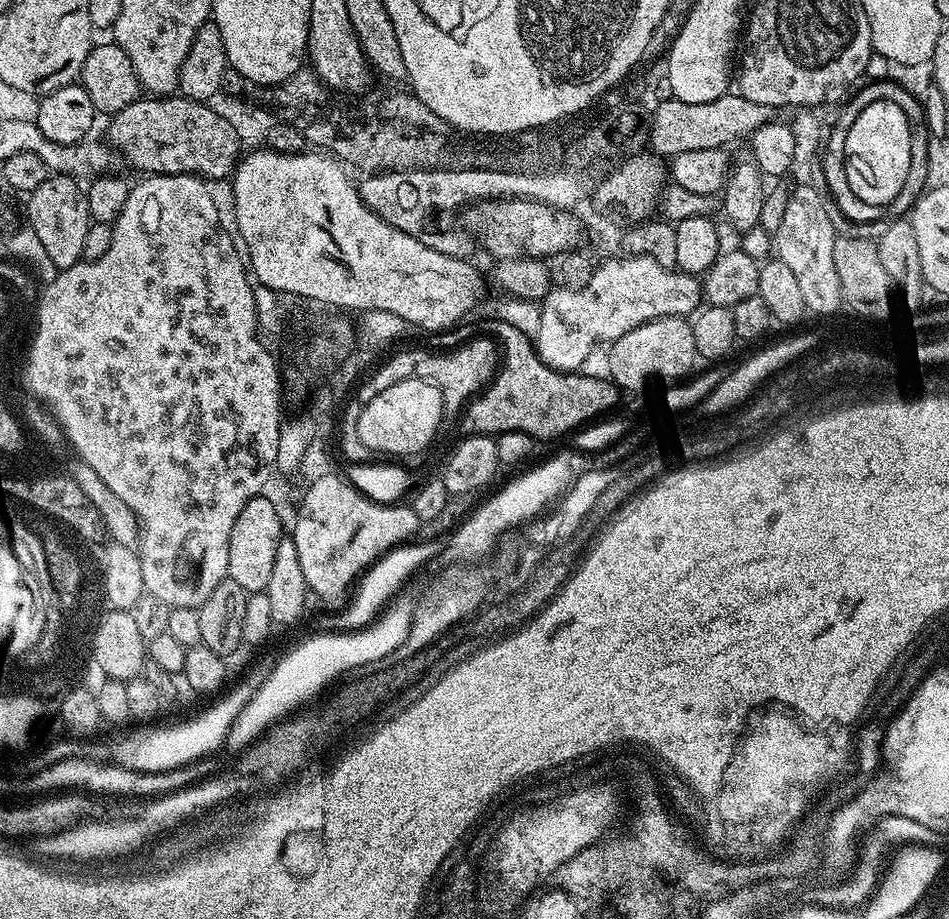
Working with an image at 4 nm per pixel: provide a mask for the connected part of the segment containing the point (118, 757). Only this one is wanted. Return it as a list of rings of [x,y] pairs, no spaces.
[[[229,687],[223,695],[209,703],[213,703],[209,708],[202,709],[193,720],[184,720],[181,724],[174,725],[173,728],[152,728],[149,732],[138,733],[136,737],[126,737],[113,750],[111,759],[120,767],[129,768],[135,772],[172,771],[175,768],[193,764],[204,758],[204,748],[212,748],[212,740],[227,741],[232,723],[241,711],[240,700],[244,700],[244,696],[248,696],[244,688],[236,692]]]

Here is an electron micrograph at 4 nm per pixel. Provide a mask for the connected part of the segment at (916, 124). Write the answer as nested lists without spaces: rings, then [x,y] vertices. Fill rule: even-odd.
[[[880,80],[872,82],[862,87],[839,112],[832,128],[827,131],[823,152],[822,152],[822,168],[826,180],[841,181],[852,196],[856,197],[856,201],[865,204],[865,206],[882,206],[892,214],[909,213],[916,201],[923,195],[928,183],[928,148],[930,142],[930,133],[928,131],[928,121],[925,118],[924,106],[921,99],[916,97],[902,85],[890,80]],[[878,101],[893,101],[896,106],[901,107],[902,114],[905,114],[907,126],[910,129],[910,165],[909,173],[906,174],[906,180],[902,184],[902,188],[892,200],[864,200],[864,196],[860,196],[860,192],[856,192],[856,188],[852,188],[852,176],[848,176],[848,144],[846,138],[849,137],[850,126],[854,124],[859,114],[866,110],[871,103]]]

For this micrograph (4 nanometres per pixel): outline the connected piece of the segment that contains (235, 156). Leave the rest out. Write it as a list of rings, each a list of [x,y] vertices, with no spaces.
[[[179,94],[141,98],[115,113],[108,124],[107,143],[128,155],[140,174],[203,176],[209,182],[227,181],[242,159],[242,141],[233,126],[210,110],[207,103]]]

